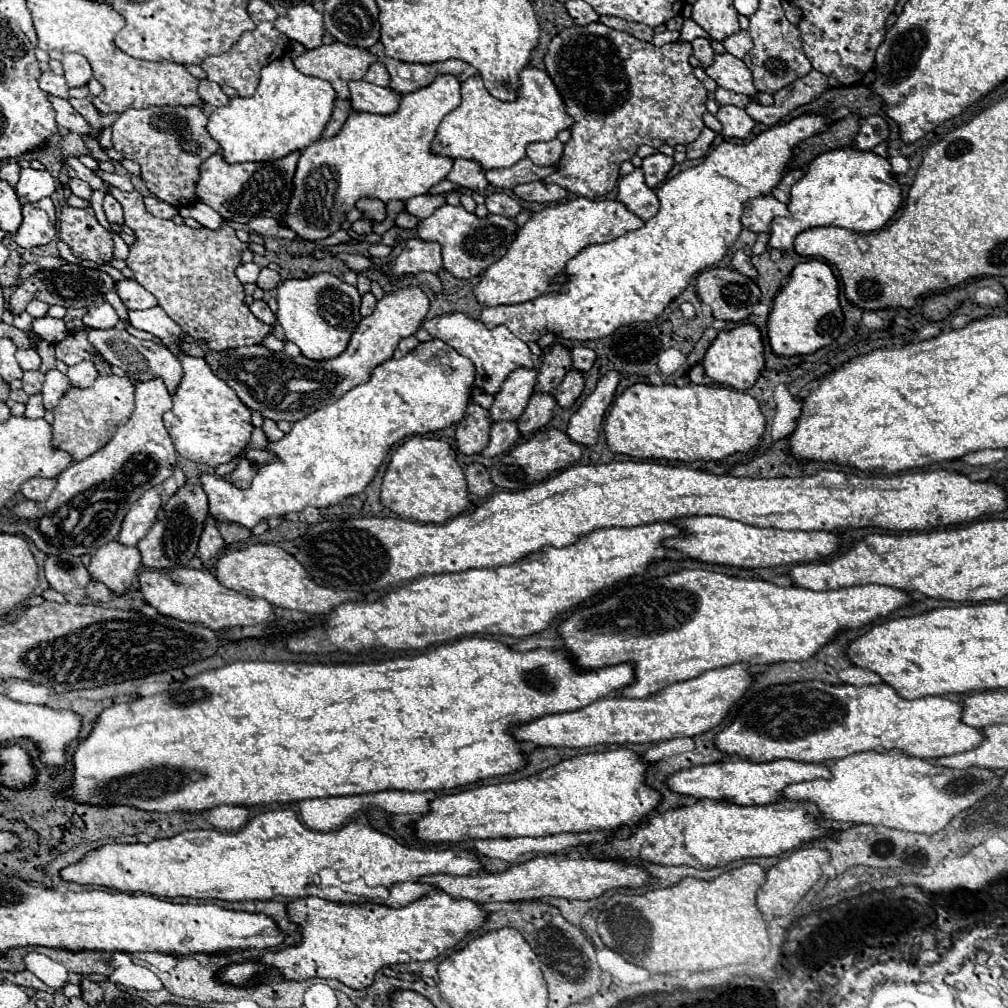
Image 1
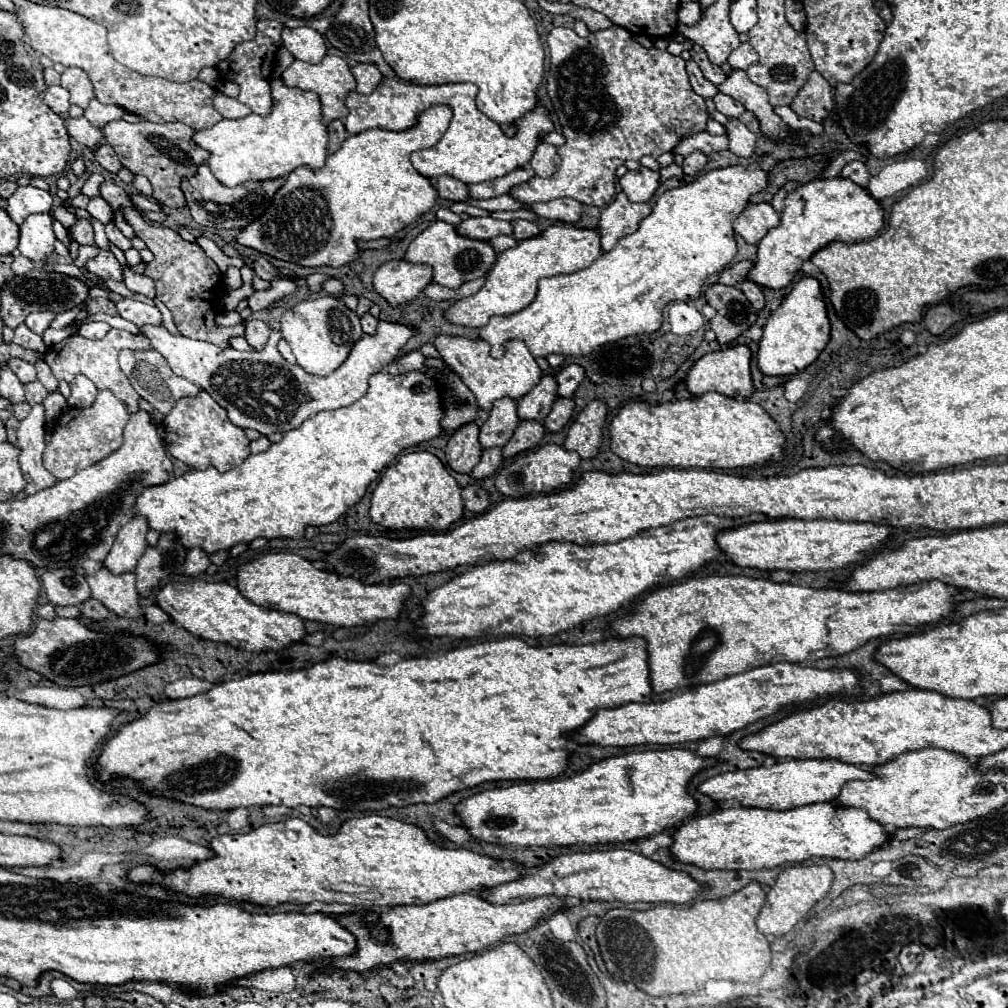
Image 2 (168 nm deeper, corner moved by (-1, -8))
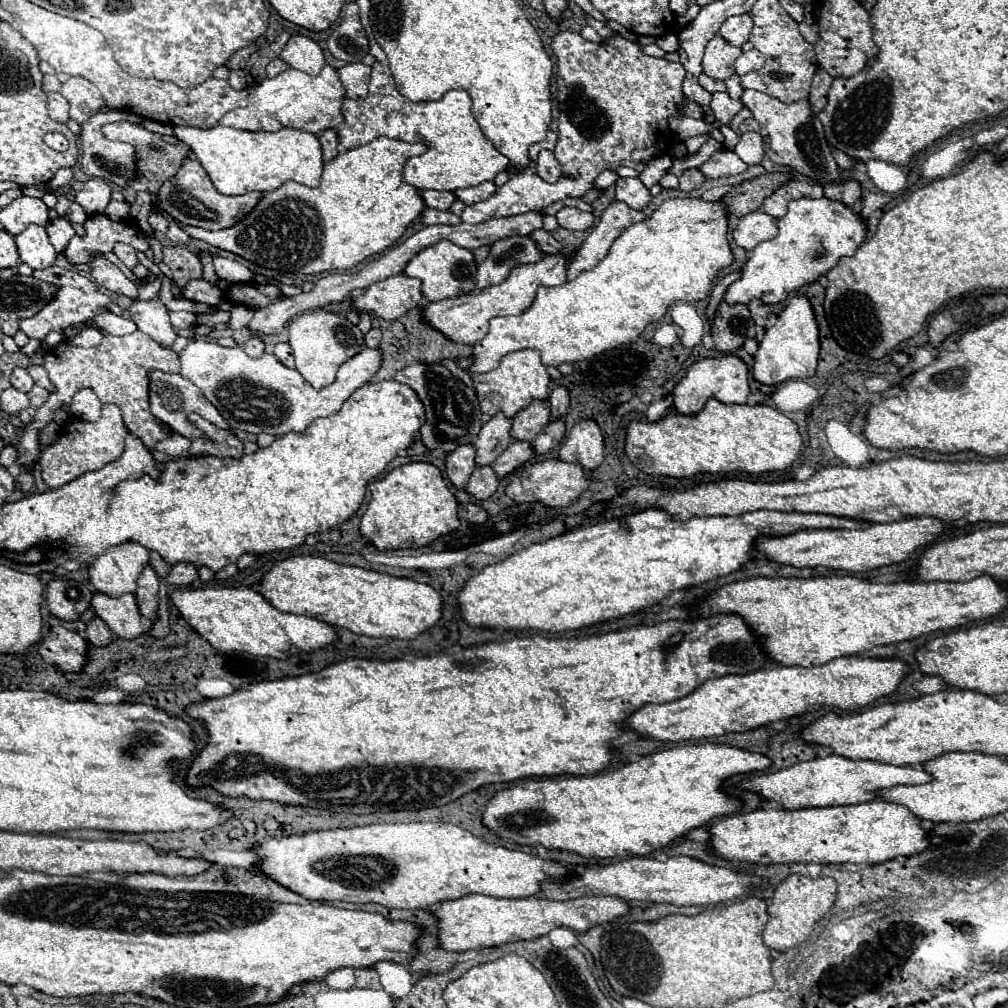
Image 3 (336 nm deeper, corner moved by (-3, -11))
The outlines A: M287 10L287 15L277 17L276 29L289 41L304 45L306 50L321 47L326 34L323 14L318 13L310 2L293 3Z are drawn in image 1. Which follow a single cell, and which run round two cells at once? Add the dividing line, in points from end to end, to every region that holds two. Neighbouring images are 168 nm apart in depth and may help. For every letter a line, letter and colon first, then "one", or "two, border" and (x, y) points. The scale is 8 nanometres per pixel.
A: one

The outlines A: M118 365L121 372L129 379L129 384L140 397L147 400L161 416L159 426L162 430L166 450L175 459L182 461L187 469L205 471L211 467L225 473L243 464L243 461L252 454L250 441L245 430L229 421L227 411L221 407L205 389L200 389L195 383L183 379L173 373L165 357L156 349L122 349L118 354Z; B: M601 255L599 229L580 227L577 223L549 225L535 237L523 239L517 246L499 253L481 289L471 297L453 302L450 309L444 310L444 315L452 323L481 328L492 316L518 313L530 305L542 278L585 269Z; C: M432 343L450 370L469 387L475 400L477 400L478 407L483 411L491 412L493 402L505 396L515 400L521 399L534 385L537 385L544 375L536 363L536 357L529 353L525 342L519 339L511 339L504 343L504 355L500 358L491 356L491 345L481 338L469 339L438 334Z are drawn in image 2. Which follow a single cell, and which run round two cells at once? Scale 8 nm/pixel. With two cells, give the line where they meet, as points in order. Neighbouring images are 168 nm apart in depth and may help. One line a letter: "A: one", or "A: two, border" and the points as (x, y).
A: two, border (200, 389), (195, 395), (179, 398), (170, 410), (161, 417)
B: one
C: one

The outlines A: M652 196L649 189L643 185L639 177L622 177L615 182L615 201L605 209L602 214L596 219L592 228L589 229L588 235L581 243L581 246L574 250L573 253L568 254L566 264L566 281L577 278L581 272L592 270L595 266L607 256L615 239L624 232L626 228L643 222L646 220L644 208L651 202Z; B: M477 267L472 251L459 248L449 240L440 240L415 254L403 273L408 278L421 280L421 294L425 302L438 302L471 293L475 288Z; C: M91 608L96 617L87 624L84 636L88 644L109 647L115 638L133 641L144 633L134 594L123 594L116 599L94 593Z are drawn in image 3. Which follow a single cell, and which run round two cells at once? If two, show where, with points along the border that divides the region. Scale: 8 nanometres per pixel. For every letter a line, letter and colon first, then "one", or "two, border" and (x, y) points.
A: two, border (615, 201), (622, 201), (629, 207), (641, 211)
B: one
C: two, border (96, 617), (106, 625), (115, 637)

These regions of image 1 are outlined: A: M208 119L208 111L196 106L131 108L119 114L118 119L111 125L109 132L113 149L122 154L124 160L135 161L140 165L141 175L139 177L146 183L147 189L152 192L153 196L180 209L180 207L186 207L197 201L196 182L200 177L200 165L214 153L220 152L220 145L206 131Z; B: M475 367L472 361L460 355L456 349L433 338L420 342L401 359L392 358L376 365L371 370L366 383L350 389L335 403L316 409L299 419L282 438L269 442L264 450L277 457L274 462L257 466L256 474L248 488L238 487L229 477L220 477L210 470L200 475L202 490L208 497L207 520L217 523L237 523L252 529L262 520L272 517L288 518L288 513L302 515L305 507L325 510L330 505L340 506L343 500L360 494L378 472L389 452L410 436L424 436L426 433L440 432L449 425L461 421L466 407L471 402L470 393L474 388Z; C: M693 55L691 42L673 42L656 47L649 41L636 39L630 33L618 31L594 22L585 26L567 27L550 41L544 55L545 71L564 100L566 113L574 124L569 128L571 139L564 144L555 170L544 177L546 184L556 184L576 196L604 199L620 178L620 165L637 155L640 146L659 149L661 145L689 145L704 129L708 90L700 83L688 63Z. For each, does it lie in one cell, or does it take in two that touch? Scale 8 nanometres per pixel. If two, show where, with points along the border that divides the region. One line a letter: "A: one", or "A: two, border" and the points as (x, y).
A: one
B: one
C: one

